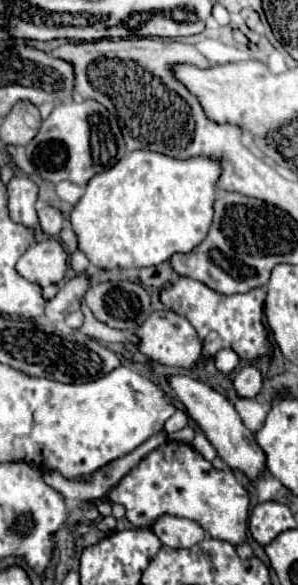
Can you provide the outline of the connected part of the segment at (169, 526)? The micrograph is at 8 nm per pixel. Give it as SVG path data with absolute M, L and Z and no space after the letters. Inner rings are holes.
M169 514L159 516L151 524L151 530L169 548L191 548L193 544L205 538L205 530L197 522L179 516L169 516Z

